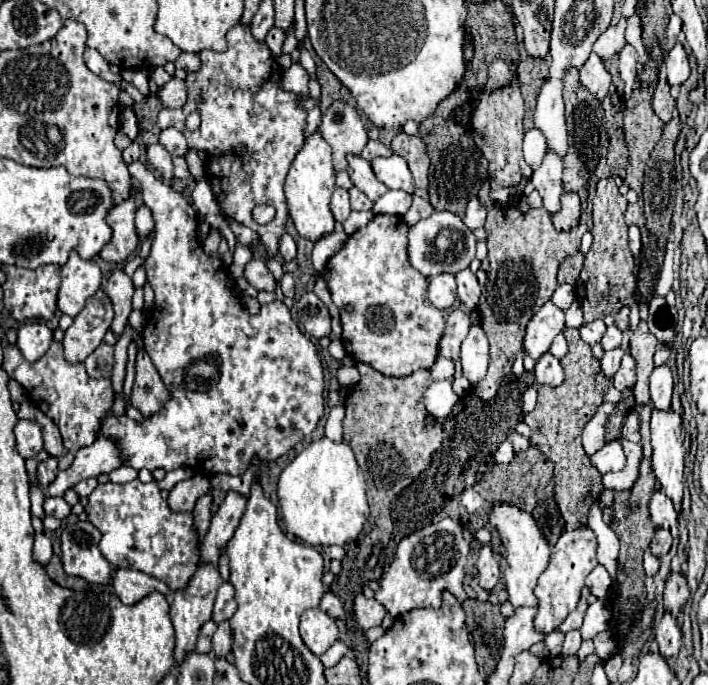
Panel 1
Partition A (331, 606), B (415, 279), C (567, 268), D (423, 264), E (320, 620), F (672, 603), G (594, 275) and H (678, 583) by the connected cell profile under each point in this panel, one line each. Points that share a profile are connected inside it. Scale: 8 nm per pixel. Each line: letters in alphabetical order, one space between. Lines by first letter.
A
B
C
D
E
F H
G

